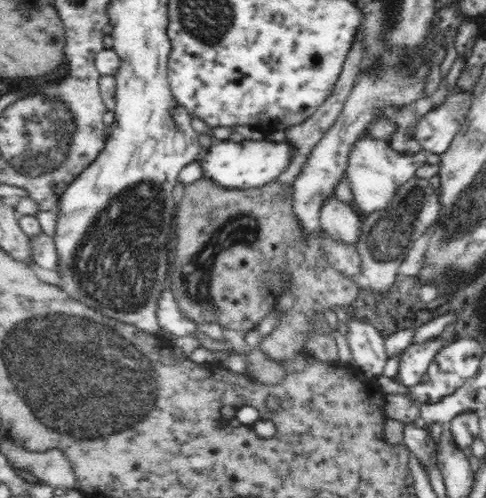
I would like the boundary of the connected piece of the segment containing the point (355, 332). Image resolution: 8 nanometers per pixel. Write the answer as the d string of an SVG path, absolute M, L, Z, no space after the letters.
M352 318L349 321L346 339L352 349L354 364L362 369L369 380L375 381L382 375L388 360L384 337L374 326Z

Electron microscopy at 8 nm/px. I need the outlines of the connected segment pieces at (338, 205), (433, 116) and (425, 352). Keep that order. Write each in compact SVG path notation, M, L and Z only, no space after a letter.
M332 194L324 200L319 215L320 230L338 242L356 247L360 238L361 216L353 206L342 203Z
M455 87L454 93L447 96L446 102L438 107L431 108L415 124L415 138L422 149L428 153L444 154L450 148L450 142L458 130L460 109L466 92Z
M443 332L440 336L430 338L423 343L410 344L400 354L399 373L394 382L406 387L422 384L422 376L427 373L427 368L438 349L454 340L456 338L453 337L453 334Z

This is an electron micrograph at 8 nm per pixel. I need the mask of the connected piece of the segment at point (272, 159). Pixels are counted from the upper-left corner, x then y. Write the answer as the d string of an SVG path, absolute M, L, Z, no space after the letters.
M213 140L207 153L199 157L204 177L216 182L222 188L254 189L264 187L281 176L294 156L294 145L288 140L272 142L269 140L243 140L235 143L230 140Z

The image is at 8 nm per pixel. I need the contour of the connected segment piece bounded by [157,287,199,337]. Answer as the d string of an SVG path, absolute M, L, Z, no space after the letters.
M165 288L157 302L158 325L172 337L188 336L199 326L181 313L173 291Z

